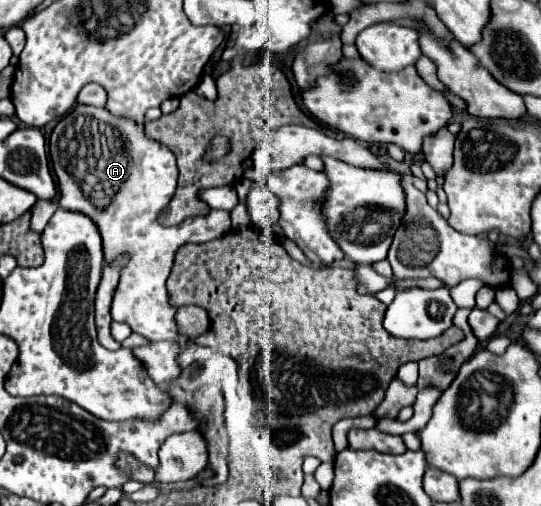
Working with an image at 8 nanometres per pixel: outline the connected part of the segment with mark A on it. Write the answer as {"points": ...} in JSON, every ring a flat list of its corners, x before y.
{"points":[[77,103,75,109,67,117,63,117,57,123,57,127,53,129,51,139,49,139,49,155,51,155,53,171,55,171,55,177,57,177,57,183,59,183,57,185,59,193,61,193,59,205,63,209,85,213,87,217,91,217,101,227,103,253,105,253,107,261,117,257,123,251,127,251,131,255,131,261,121,269,119,285,115,289,113,303,111,303,111,317,115,321,127,323,135,333,139,333,139,335,143,335,151,341,169,339,169,341,177,341,177,343,185,345,181,355,179,355,179,367,187,367,197,359,209,357,211,349,191,345,187,337,177,335,177,327,175,327,175,319,173,319,175,309,169,305,165,281,171,273,175,251,182,245,205,243,228,233,231,230,230,213,227,213,227,211,211,211,207,217,191,217,177,227,157,225,159,211,171,201,171,197,175,193,175,185,177,185,175,157,163,145,149,141,143,135,143,125,135,125,133,121,115,117,105,109,97,109,97,107]]}

